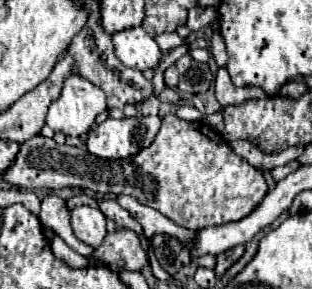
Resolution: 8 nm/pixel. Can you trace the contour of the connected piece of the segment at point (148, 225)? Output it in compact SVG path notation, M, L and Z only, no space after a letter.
M119 194L117 202L121 208L125 208L127 212L131 212L133 218L139 220L139 224L143 226L143 232L147 238L151 238L157 232L165 232L171 236L177 236L181 240L181 244L185 244L185 240L189 240L189 236L193 236L193 232L189 232L187 228L181 228L177 224L173 224L169 218L165 218L159 210L149 208L145 204L141 204L137 198L127 196L127 194Z

